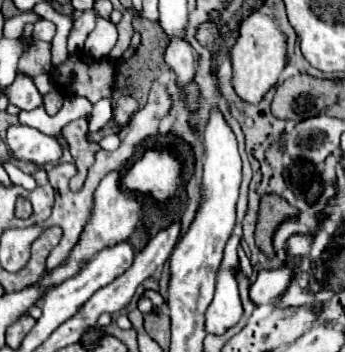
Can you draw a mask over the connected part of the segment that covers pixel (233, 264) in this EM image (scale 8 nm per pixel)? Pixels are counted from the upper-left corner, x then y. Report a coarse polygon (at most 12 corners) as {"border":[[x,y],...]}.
{"border":[[242,229],[230,235],[204,315],[204,331],[224,335],[244,313],[236,281]]}

